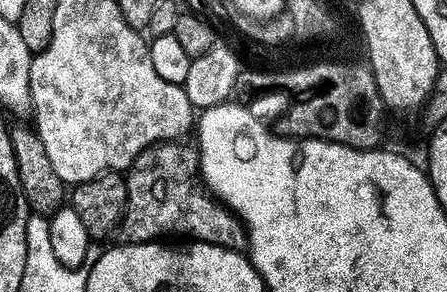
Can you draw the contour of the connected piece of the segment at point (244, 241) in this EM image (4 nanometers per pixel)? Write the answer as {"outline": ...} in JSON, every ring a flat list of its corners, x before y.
{"outline":[[165,143,147,149,141,157,127,170,128,211,124,214,122,233,125,233,127,244,146,245,159,242,161,239,191,239,207,245,217,245,235,253,244,253,248,248,248,231,243,221,232,213,221,201,213,197,204,184,200,173,200,151,195,144]]}

